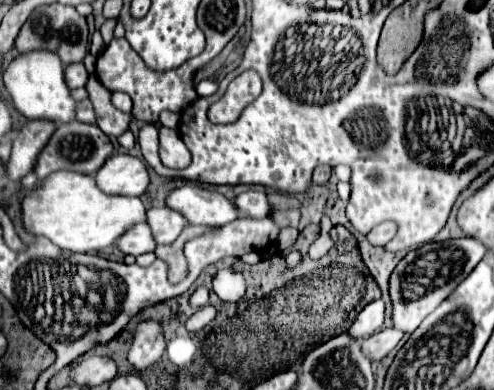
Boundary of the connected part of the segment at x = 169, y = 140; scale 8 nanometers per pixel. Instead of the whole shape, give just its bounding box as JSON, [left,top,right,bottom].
[159,126,191,170]

